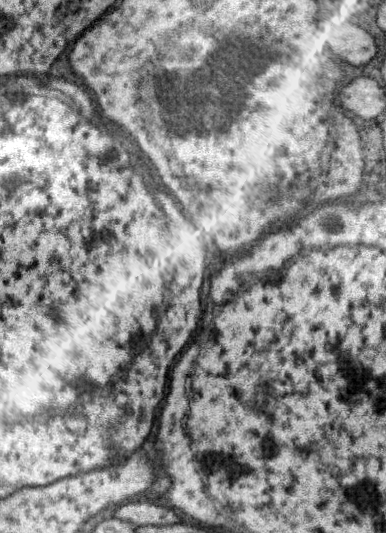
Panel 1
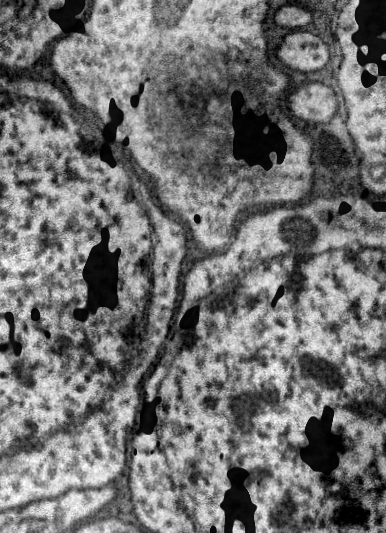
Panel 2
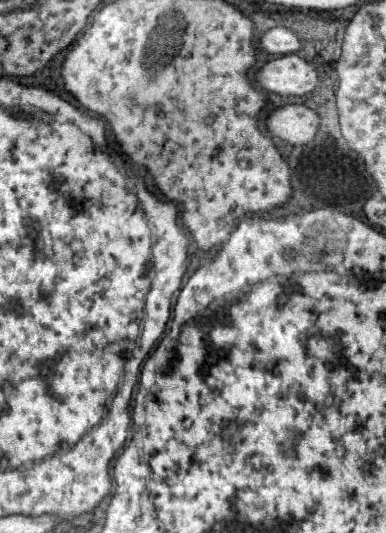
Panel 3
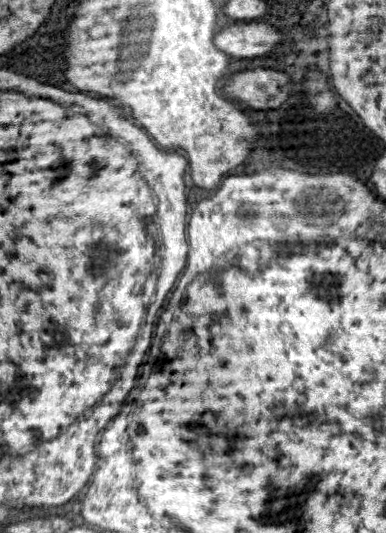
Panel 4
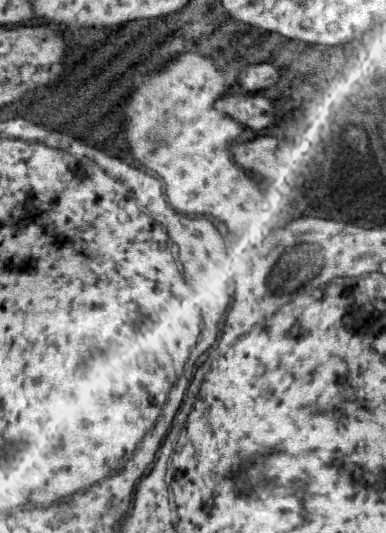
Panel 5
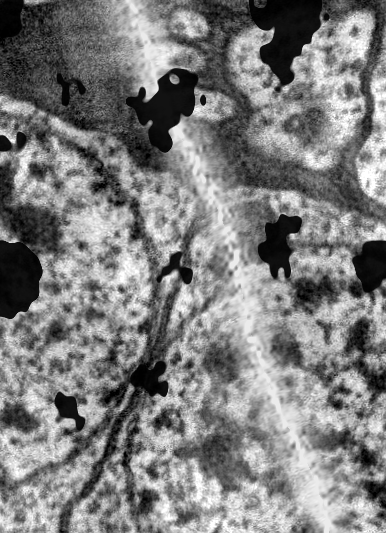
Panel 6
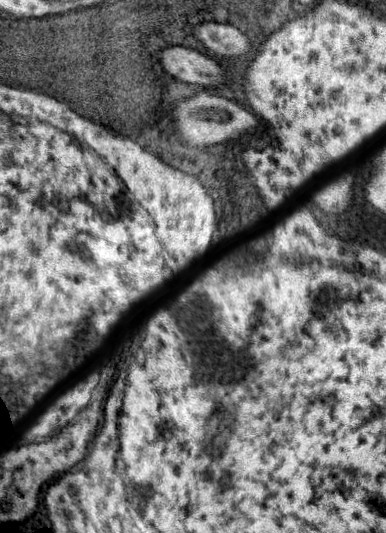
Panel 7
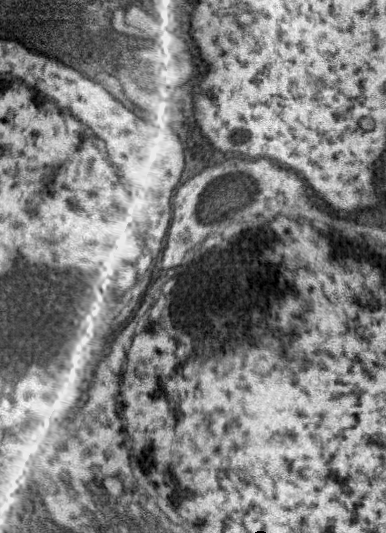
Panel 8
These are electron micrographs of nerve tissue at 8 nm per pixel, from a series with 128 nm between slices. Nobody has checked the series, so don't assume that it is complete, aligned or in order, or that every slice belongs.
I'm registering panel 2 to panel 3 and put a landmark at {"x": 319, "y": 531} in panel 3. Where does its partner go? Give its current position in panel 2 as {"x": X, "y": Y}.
{"x": 335, "y": 505}

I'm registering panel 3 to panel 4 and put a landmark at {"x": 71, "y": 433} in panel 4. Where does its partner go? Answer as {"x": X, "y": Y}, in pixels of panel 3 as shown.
{"x": 71, "y": 459}

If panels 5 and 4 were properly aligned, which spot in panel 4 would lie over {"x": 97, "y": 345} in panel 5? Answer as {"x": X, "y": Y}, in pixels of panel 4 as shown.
{"x": 68, "y": 292}

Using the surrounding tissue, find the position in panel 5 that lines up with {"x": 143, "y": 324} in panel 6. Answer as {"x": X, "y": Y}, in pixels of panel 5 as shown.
{"x": 189, "y": 328}

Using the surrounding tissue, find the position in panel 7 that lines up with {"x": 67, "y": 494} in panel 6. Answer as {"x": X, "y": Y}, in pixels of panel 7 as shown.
{"x": 53, "y": 469}

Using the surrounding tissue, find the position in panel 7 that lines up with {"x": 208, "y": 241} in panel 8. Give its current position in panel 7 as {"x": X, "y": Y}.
{"x": 213, "y": 289}

